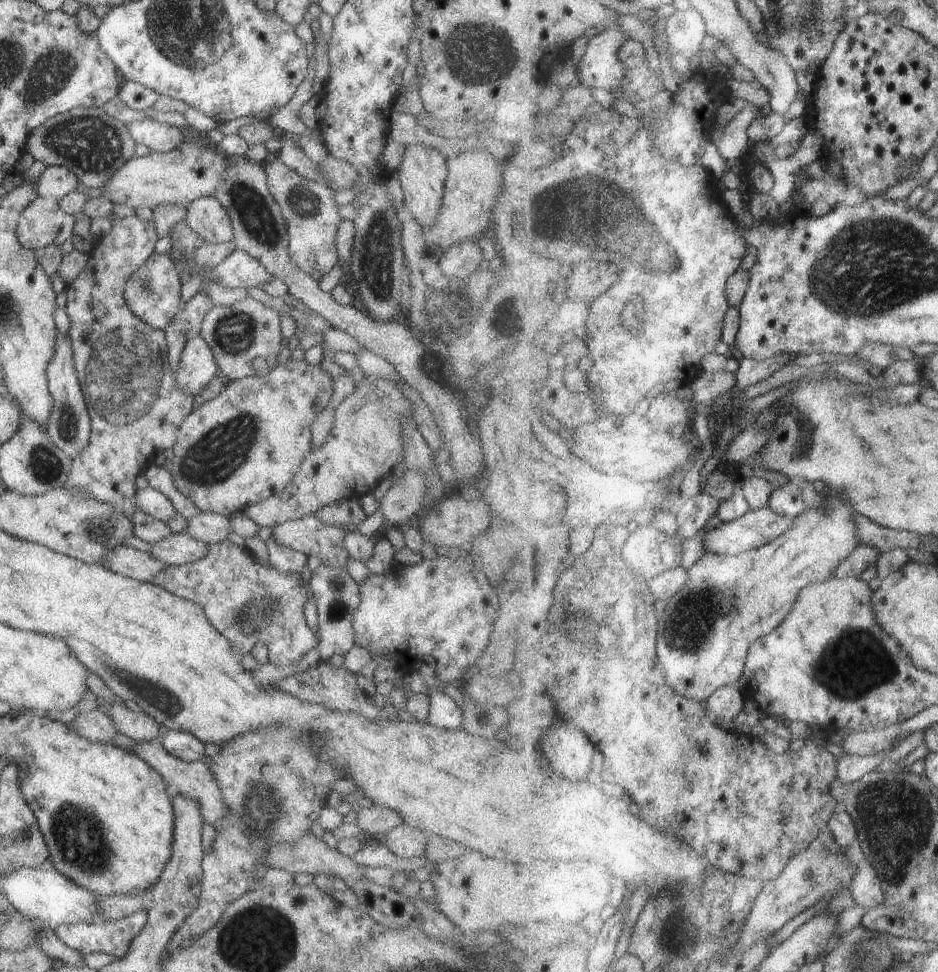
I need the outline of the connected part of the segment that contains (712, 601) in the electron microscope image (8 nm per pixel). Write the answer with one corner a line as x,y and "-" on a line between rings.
836,498
829,510
824,512
809,508
804,516
793,520
790,531
758,551
733,556
707,552
689,570
690,582
685,590
672,598
670,608
662,614
662,632
658,632
658,660
666,670
668,684
699,702
708,700
723,687
739,688
747,670
751,648
788,618
796,606
800,590
812,582
830,578
840,563
860,547
861,529
854,524
852,508
844,506
842,498

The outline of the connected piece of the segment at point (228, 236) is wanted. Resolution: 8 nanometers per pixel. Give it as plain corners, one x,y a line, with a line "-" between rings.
212,196
201,197
188,204
184,222
202,241
224,243
233,240
229,217
222,204

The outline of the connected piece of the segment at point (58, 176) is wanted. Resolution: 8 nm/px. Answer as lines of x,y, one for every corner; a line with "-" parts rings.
50,165
35,181
35,192
42,199
56,198
60,200
69,193
75,192
78,183
80,182
68,168

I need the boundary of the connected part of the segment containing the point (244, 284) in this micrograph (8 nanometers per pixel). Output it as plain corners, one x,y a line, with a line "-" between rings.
235,249
226,260
213,269
211,278
223,288
245,290
249,287
262,287
274,277
246,252

